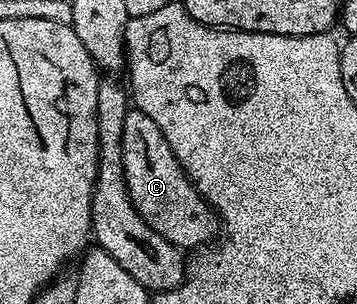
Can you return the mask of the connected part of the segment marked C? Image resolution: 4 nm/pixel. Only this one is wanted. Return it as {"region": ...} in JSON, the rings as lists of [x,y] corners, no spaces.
{"region":[[[135,106],[129,107],[126,126],[122,126],[122,166],[133,206],[146,226],[162,234],[166,242],[181,250],[199,250],[217,235],[216,213],[198,194],[174,150],[170,150],[170,142],[166,142],[162,130]]]}

